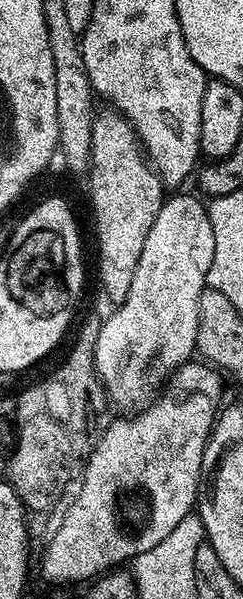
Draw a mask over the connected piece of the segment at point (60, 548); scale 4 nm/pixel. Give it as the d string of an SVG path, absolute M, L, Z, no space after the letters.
M205 361L185 362L146 409L133 416L118 416L122 418L99 433L86 468L80 475L78 502L67 508L62 523L55 528L42 554L42 574L48 581L89 583L156 548L156 544L160 544L160 540L164 540L164 536L168 536L168 532L172 532L172 528L195 509L204 448L224 402L221 377L223 375Z

